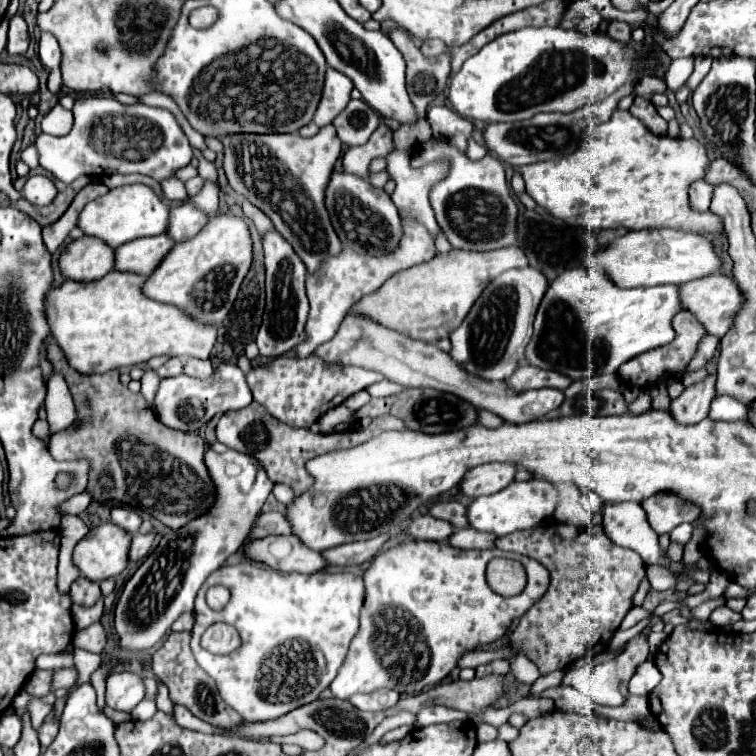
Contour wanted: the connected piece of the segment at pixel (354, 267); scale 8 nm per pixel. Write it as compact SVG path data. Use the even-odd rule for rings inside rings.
M400 218L400 222L402 222L404 232L402 232L402 242L400 242L398 250L392 250L390 254L382 254L382 256L370 256L370 254L354 254L354 250L346 250L346 246L344 246L342 254L338 254L334 258L326 258L326 262L322 262L322 274L306 276L306 294L310 300L310 316L308 316L308 324L306 324L308 340L304 344L296 346L296 352L300 358L310 356L318 344L330 340L336 334L348 308L352 304L356 304L362 296L376 292L394 274L408 270L416 264L428 262L436 256L436 246L434 246L432 236L418 220Z

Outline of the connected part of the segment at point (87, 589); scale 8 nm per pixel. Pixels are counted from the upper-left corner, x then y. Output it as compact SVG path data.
M78 578L74 580L72 588L70 588L70 600L72 604L78 604L78 606L94 606L96 600L102 598L102 592L100 592L100 586L86 580L86 578Z

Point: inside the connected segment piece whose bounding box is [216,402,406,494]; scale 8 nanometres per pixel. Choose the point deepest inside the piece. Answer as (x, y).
(283, 451)

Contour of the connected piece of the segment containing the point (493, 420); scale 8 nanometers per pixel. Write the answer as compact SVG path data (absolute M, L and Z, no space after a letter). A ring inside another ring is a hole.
M478 410L478 422L484 424L484 426L488 426L488 428L496 428L496 426L500 426L504 420L500 420L500 418L498 418L496 414L492 414L492 412Z

